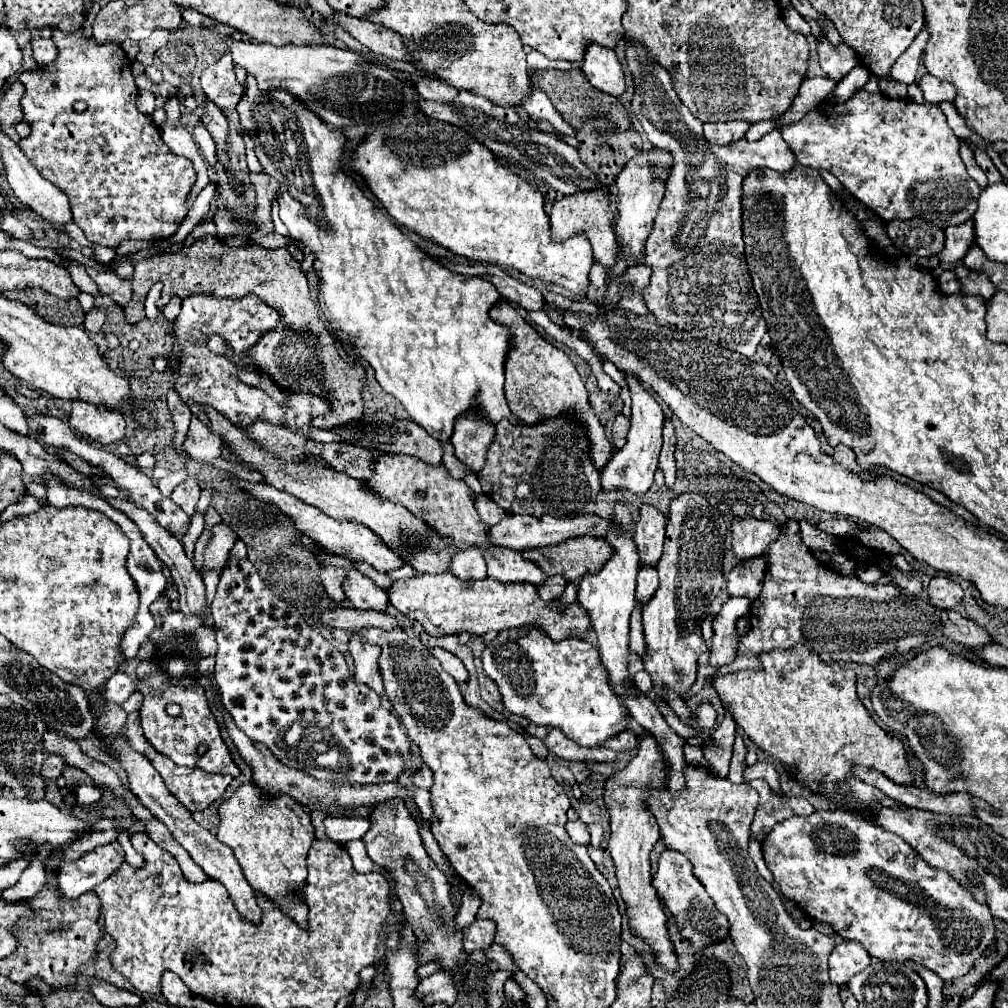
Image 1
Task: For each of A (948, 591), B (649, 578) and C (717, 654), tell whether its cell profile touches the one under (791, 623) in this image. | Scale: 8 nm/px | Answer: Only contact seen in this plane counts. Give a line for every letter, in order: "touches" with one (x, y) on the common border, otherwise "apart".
A: touches (937, 608)
B: apart
C: touches (735, 656)

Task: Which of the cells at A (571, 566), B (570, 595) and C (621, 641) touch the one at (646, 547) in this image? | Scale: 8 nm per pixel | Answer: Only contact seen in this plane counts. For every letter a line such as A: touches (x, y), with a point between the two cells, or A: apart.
A: apart
B: apart
C: touches (635, 545)

